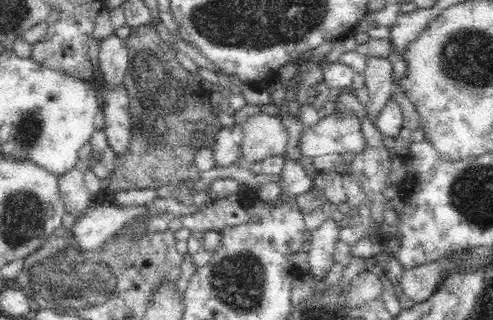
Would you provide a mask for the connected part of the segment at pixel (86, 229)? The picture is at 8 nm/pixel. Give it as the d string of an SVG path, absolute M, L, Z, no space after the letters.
M105 197L105 203L89 209L70 228L72 236L76 238L76 244L82 251L95 251L129 220L140 218L151 211L148 204L132 206L111 204L115 203L109 203Z

